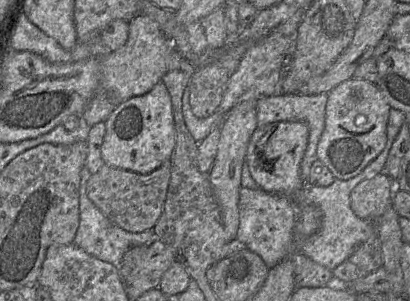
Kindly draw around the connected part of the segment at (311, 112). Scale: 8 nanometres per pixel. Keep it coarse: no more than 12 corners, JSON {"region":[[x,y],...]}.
{"region":[[328,93],[256,99],[258,126],[308,125],[301,162],[306,187],[325,128]]}

